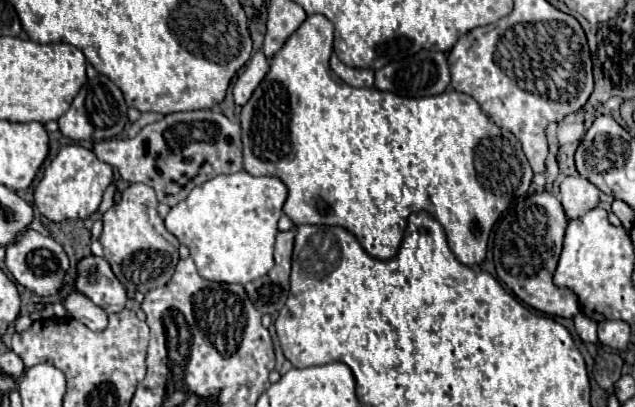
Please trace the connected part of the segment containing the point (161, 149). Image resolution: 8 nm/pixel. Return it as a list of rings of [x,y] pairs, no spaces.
[[[219,109],[207,111],[185,111],[165,115],[161,121],[151,123],[139,131],[133,139],[107,139],[99,141],[93,147],[93,153],[99,161],[111,165],[119,171],[119,175],[129,183],[145,183],[155,189],[159,203],[175,207],[181,203],[195,185],[201,185],[221,173],[231,175],[243,171],[243,143],[241,143],[241,125],[239,121],[227,119]]]

